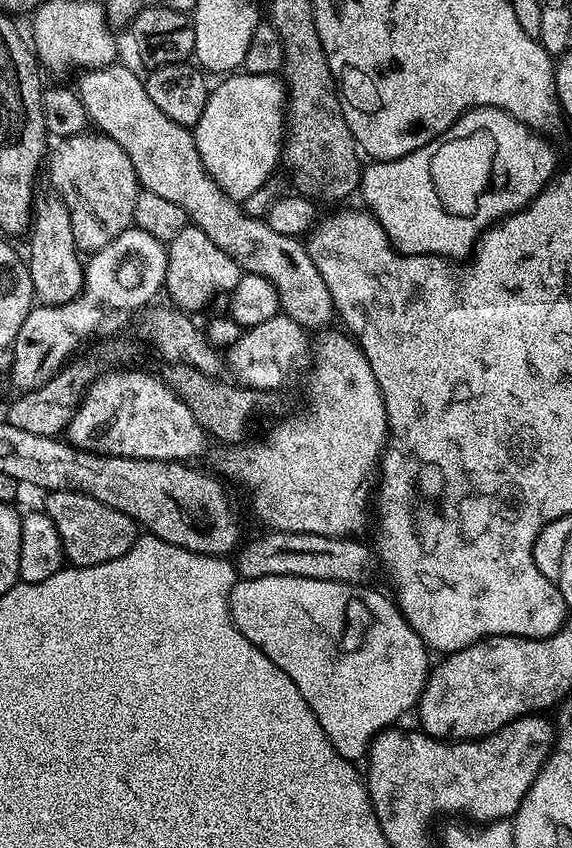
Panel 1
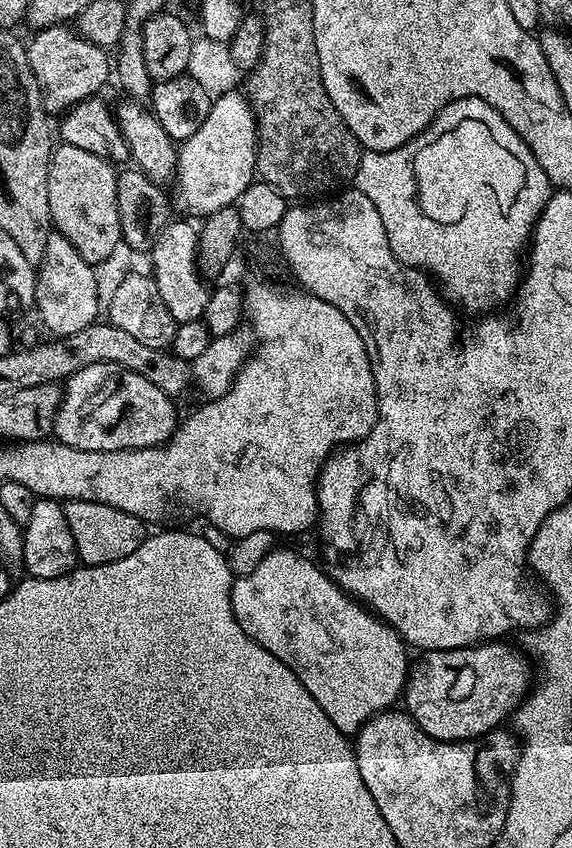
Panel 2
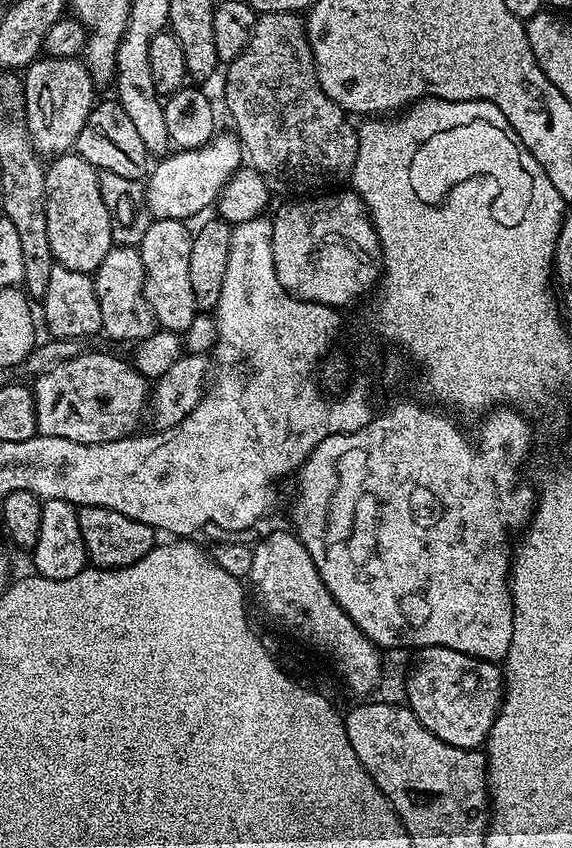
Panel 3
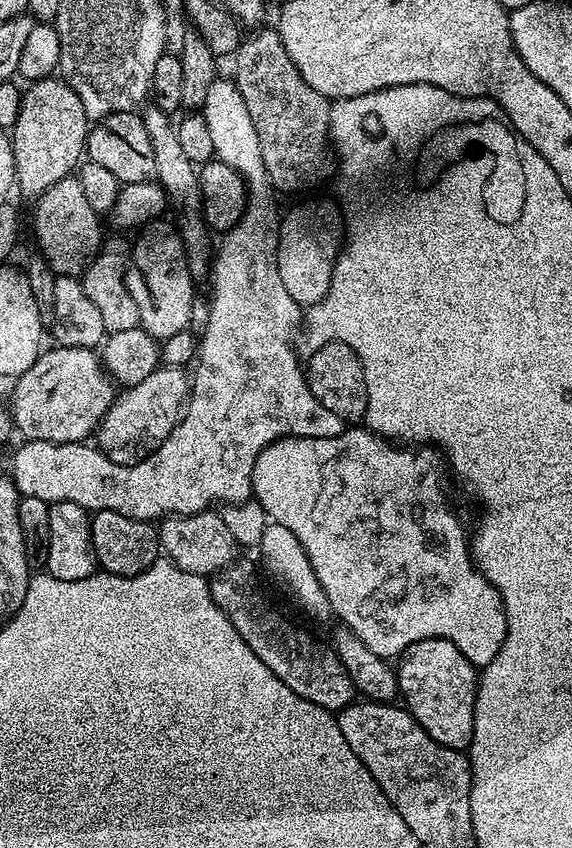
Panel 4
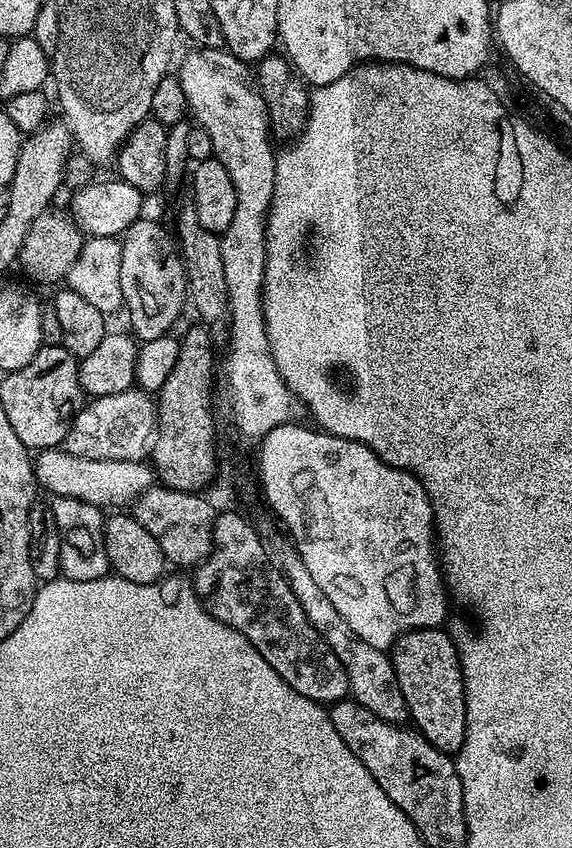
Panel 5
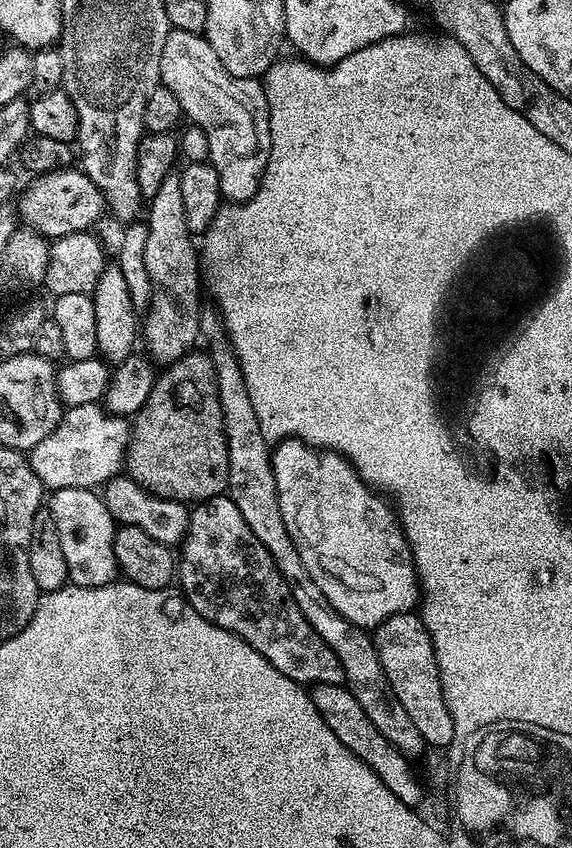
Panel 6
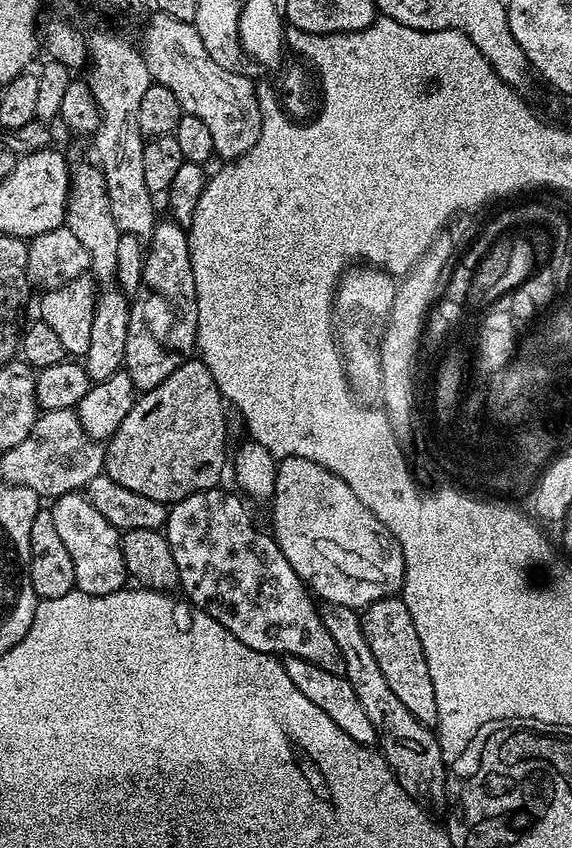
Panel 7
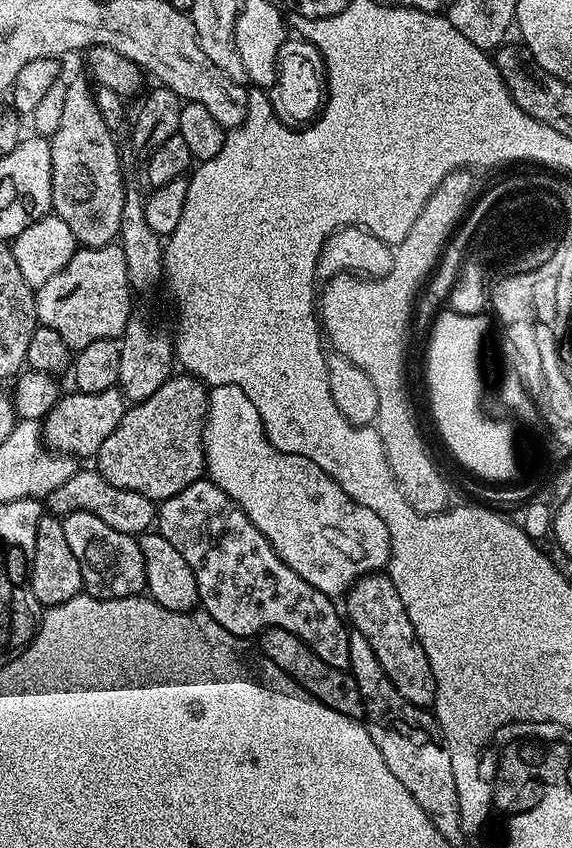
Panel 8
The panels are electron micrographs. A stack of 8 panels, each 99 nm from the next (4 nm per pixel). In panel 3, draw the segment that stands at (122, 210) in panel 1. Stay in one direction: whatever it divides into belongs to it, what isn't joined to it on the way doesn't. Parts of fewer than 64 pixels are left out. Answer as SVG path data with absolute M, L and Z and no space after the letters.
M65 154L55 157L47 165L44 181L46 182L46 234L50 237L50 250L52 256L57 262L59 267L66 270L74 270L75 272L86 272L89 274L95 273L98 266L102 266L102 258L106 258L106 254L110 254L110 250L113 248L112 242L112 223L110 222L110 210L106 210L106 202L102 202L102 190L98 190L98 178L100 172L90 162L86 162L86 158L77 156L75 154Z

